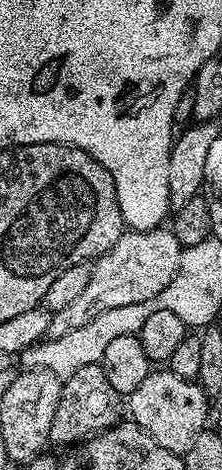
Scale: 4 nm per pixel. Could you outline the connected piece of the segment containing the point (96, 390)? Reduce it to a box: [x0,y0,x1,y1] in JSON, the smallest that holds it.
[50,365,123,445]

